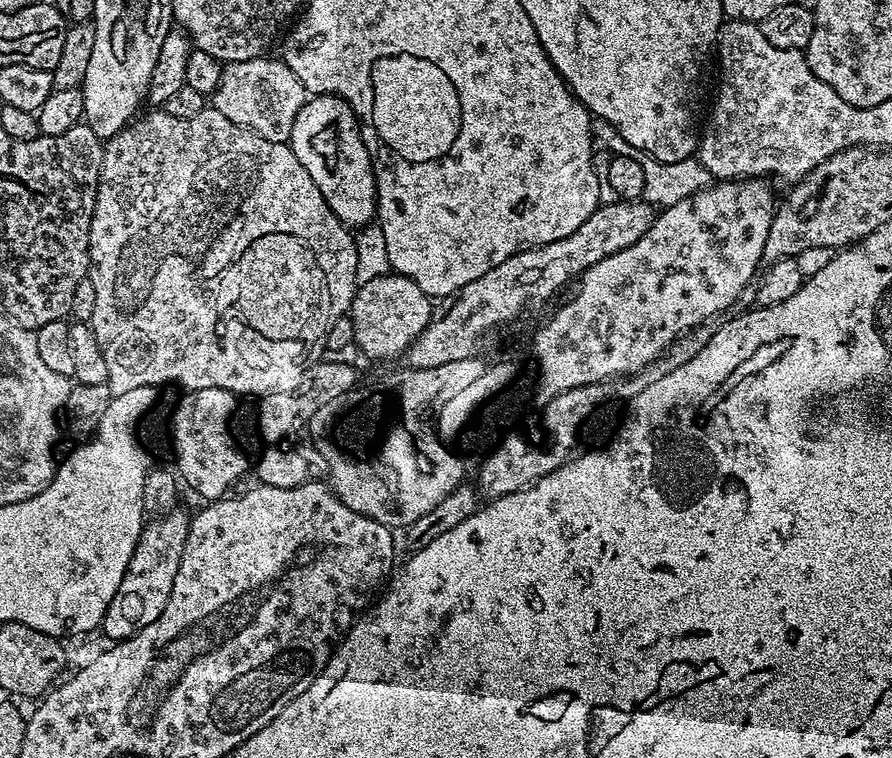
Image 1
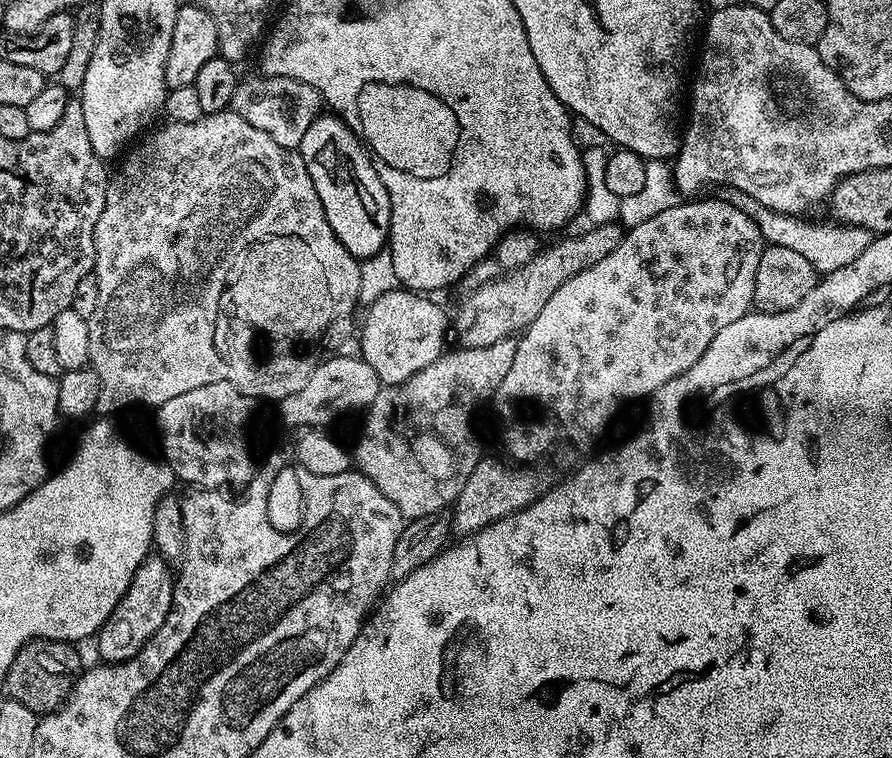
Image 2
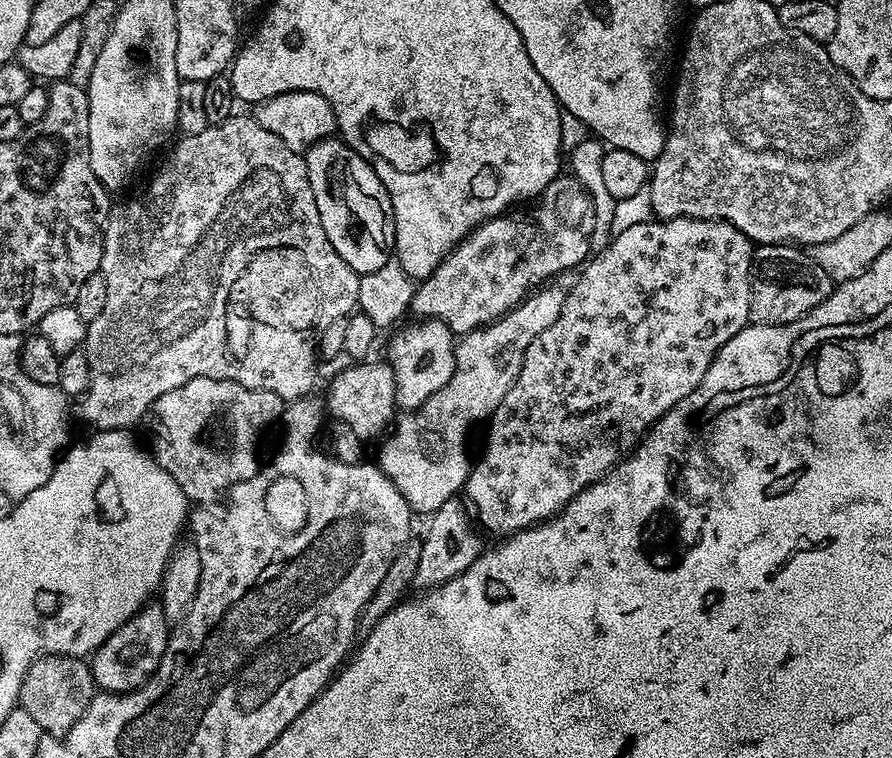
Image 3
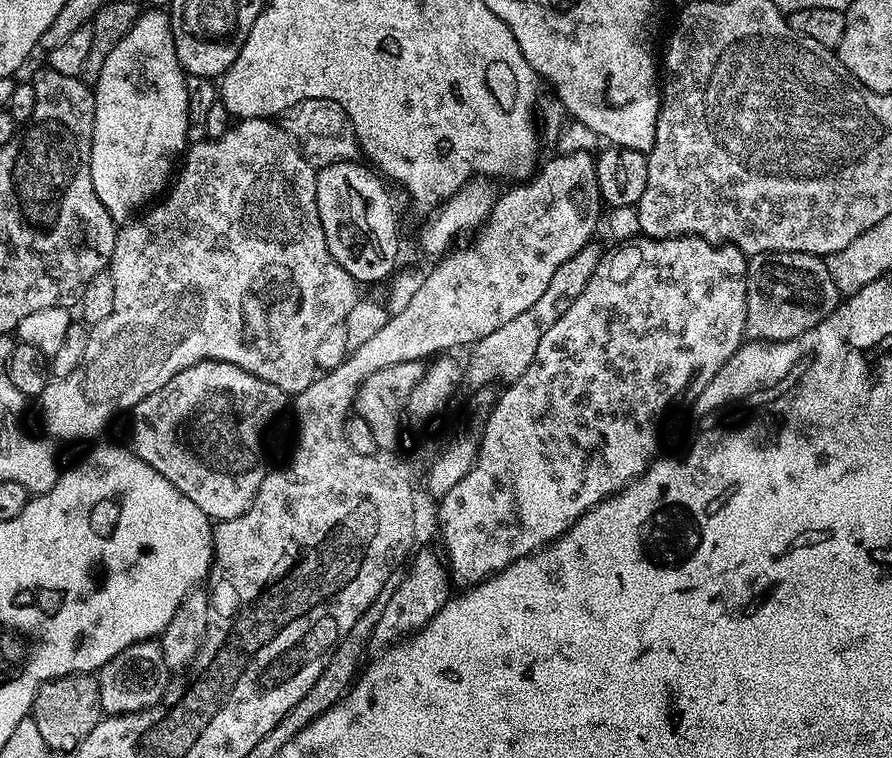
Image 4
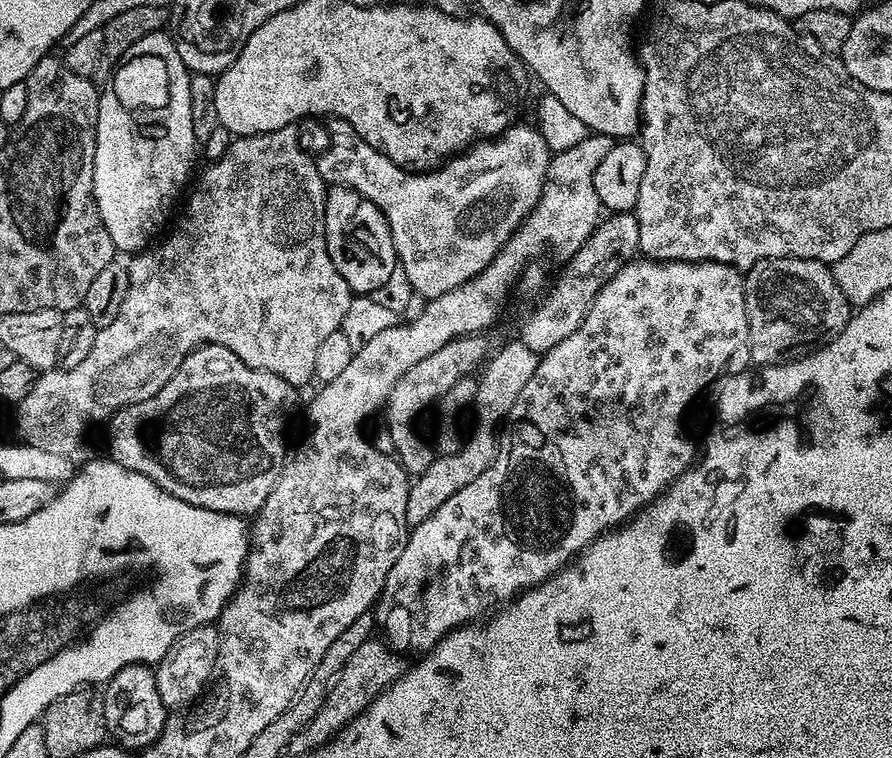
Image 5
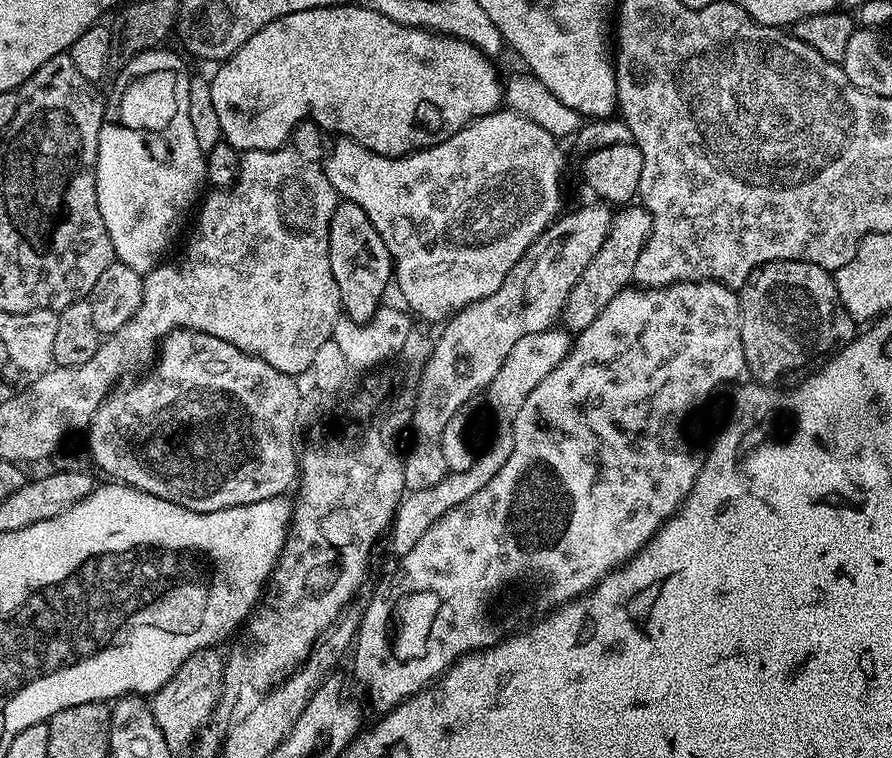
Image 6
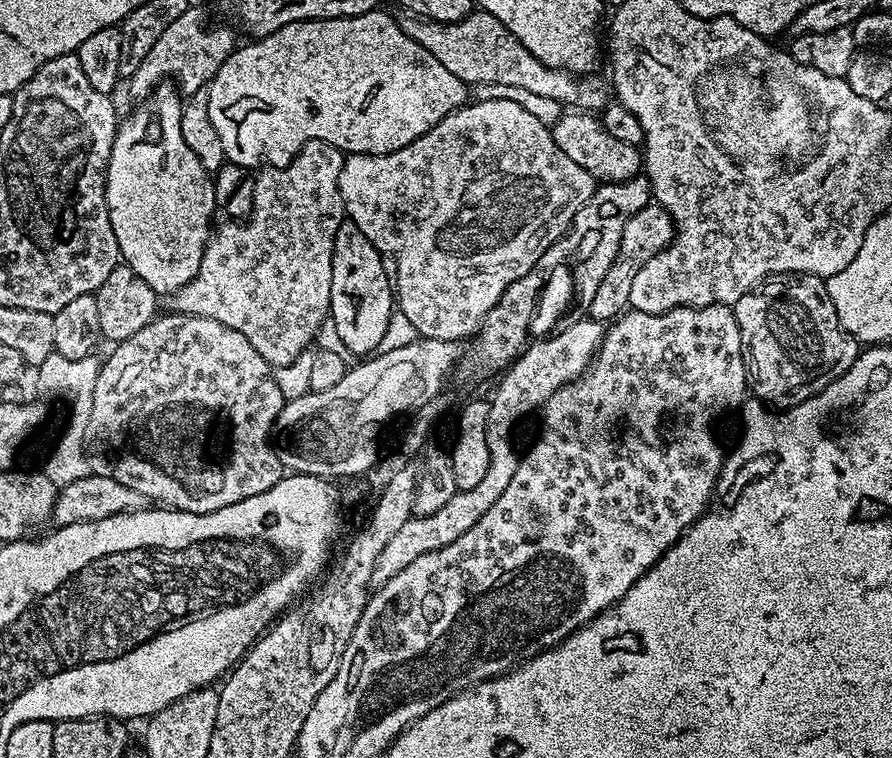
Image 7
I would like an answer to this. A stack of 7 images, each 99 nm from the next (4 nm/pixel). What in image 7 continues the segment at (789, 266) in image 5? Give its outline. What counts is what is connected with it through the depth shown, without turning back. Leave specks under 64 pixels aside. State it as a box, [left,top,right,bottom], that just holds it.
[734,272,862,410]

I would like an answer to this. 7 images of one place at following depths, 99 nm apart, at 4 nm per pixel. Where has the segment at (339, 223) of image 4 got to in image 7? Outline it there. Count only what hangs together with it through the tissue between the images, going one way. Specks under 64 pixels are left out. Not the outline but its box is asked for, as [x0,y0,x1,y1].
[330,222,394,358]

